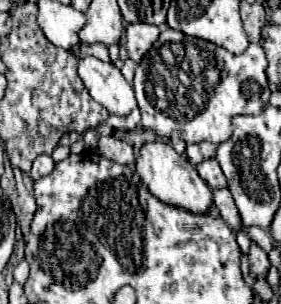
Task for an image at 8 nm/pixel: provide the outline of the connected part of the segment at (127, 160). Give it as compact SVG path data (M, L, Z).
M98 136L98 152L100 156L118 162L118 164L132 164L134 162L134 150L130 144L114 138L114 136Z

